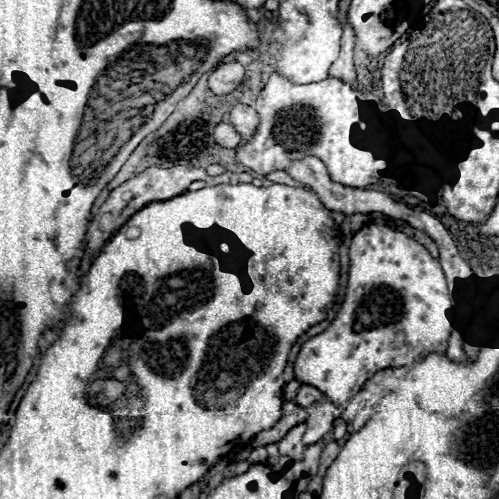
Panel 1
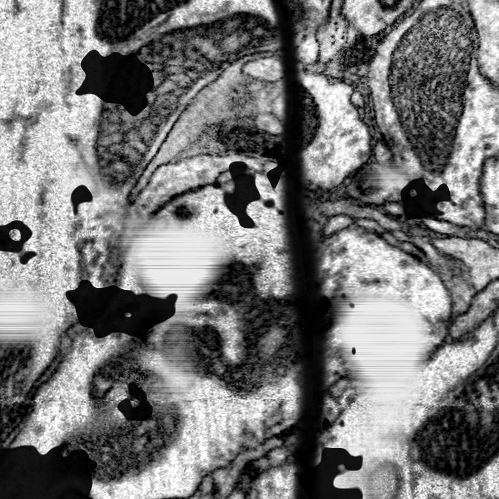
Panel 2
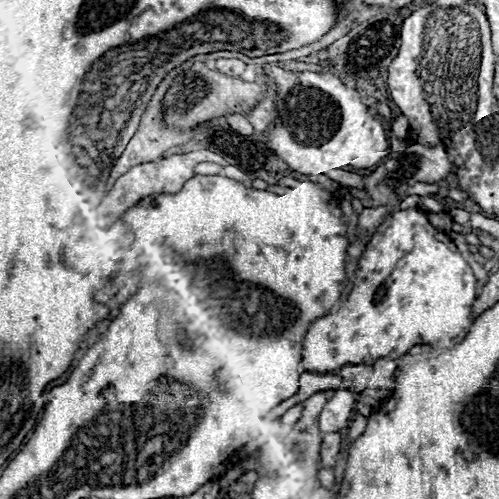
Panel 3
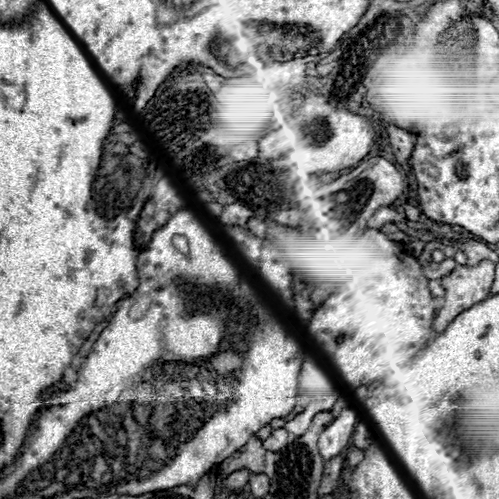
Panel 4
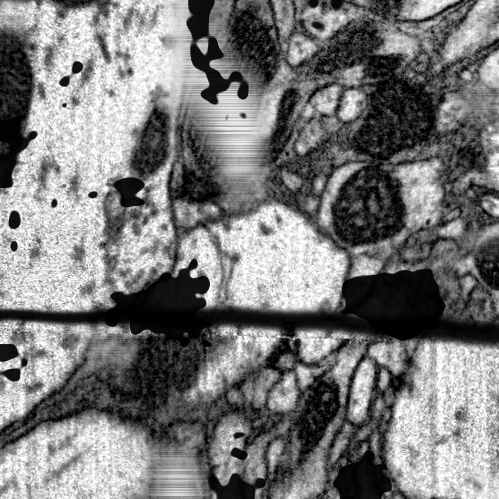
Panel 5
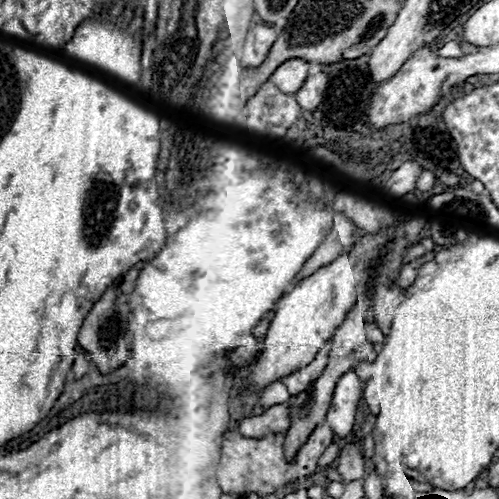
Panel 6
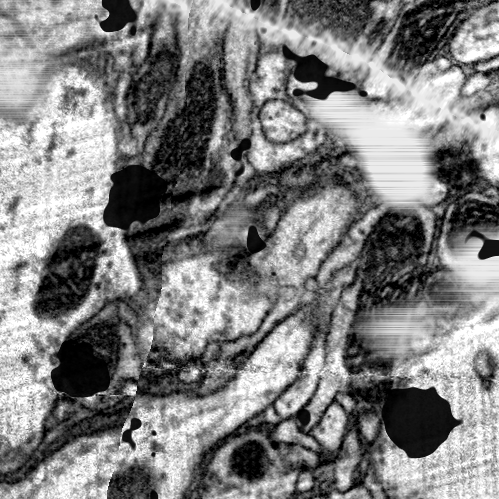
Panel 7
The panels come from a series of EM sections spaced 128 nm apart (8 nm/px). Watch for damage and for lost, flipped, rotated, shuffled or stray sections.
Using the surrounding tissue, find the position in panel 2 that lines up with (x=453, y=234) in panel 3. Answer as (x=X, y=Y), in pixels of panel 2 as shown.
(x=413, y=253)

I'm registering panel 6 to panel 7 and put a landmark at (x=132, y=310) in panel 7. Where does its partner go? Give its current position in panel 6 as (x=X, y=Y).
(x=152, y=271)

